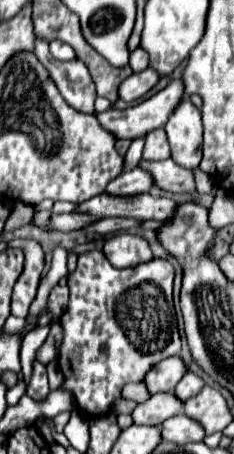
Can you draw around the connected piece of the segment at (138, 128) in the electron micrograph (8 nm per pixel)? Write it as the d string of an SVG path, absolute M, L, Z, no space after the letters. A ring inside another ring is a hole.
M172 80L164 90L154 94L152 98L126 108L126 110L116 110L110 108L102 114L98 114L98 122L108 128L116 138L144 138L148 132L162 128L174 108L180 104L184 96L184 82L182 80Z

